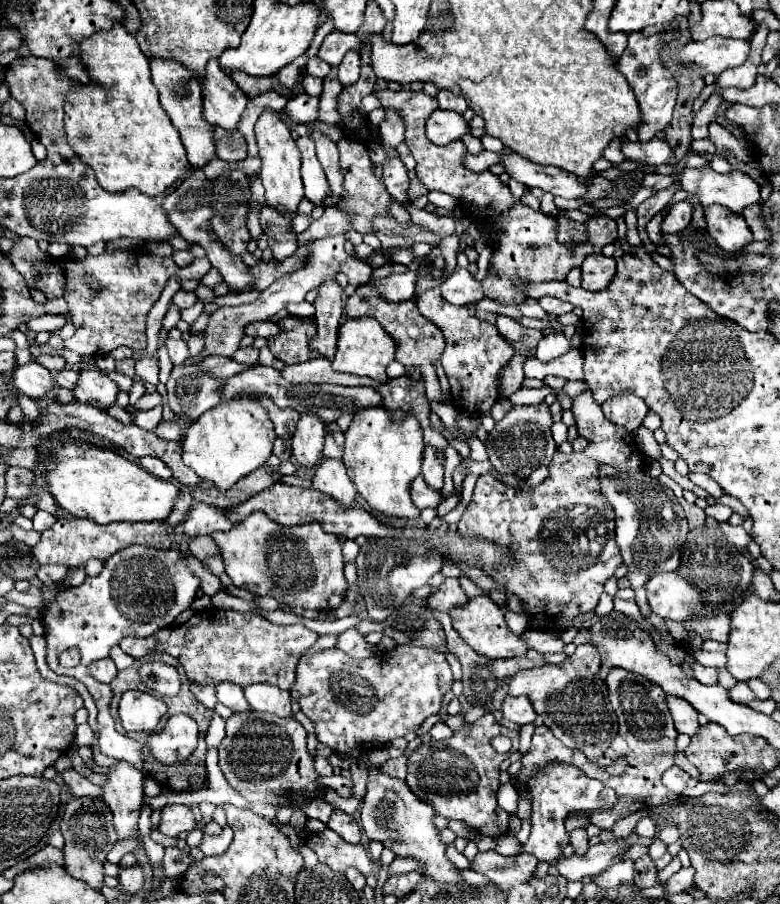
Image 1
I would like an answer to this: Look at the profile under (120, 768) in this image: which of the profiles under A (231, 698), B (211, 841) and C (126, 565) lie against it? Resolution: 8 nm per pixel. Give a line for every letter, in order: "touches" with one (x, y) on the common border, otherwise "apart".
A: apart
B: apart
C: touches (131, 763)

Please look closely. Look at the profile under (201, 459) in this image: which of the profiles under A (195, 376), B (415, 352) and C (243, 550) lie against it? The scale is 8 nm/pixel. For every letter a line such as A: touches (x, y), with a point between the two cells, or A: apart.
A: touches (204, 412)
B: apart
C: apart

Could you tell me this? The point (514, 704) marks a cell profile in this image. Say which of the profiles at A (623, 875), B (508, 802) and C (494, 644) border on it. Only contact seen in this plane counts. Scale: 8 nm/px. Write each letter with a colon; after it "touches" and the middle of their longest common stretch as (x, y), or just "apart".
A: apart
B: apart
C: apart

